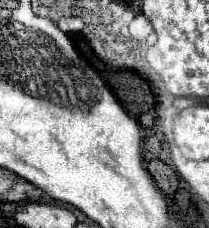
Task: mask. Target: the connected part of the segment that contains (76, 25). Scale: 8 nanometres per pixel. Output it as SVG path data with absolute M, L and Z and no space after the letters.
M66 17L66 19L60 19L58 21L58 27L64 33L76 33L76 31L82 31L84 29L84 21L80 17Z

